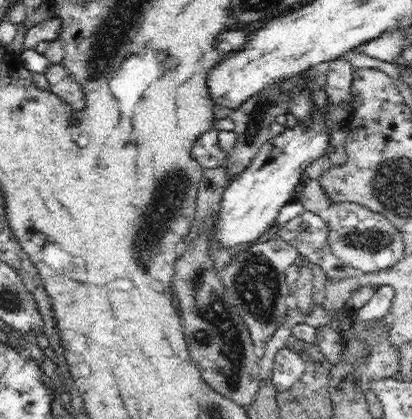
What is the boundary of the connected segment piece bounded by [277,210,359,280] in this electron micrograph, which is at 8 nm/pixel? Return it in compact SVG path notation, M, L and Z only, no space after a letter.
M308 210L304 211L300 216L292 218L286 225L280 226L277 236L286 243L294 246L300 256L307 257L314 265L318 265L324 269L327 279L346 279L354 274L359 274L357 270L345 265L332 253L330 245L328 245L328 222L325 215L314 214Z

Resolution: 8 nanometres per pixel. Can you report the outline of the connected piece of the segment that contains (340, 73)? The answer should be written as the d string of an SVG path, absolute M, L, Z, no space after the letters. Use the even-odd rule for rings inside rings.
M346 55L336 60L330 60L326 70L325 91L328 95L328 102L344 107L351 102L351 82L353 81L353 66Z

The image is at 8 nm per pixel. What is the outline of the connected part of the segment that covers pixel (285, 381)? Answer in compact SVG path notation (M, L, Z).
M284 346L274 356L271 375L272 385L277 391L288 390L296 381L300 380L305 370L305 358Z

